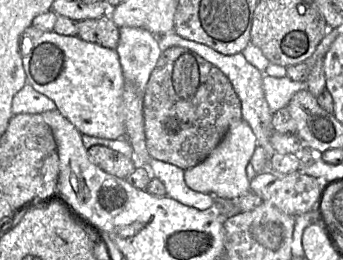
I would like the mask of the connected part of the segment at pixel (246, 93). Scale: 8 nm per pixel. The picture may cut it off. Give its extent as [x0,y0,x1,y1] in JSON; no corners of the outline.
[158,31,275,159]

